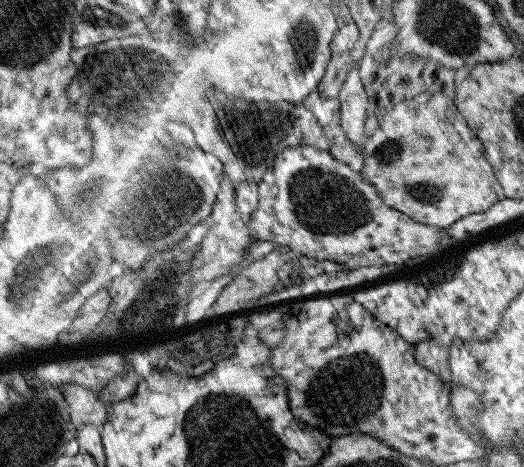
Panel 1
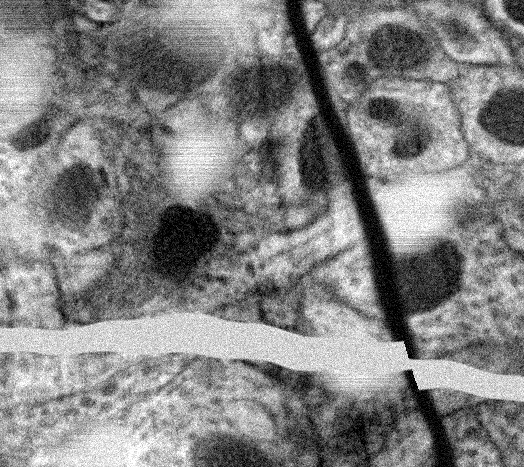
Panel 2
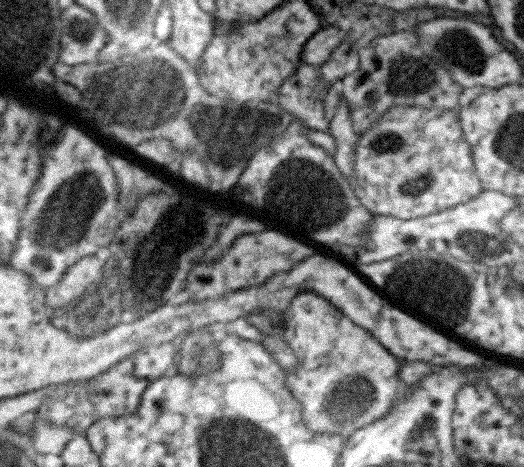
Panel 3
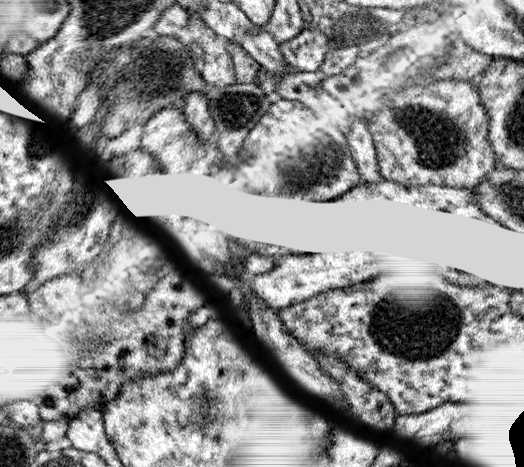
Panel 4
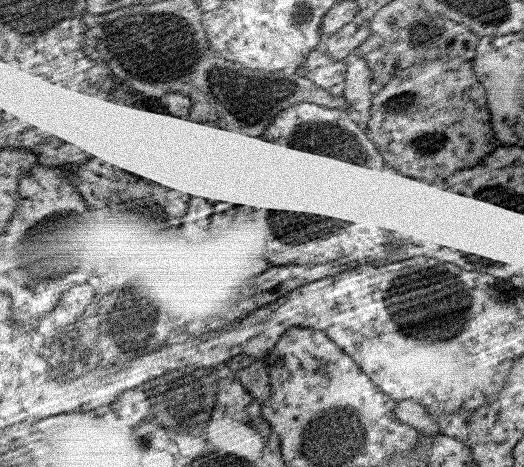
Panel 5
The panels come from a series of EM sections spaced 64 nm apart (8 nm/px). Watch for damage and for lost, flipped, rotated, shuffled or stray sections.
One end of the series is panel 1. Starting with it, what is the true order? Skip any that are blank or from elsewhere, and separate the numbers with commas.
1, 5, 3, 2, 4

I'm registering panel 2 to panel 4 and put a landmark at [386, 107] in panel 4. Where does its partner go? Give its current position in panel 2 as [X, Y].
[366, 100]

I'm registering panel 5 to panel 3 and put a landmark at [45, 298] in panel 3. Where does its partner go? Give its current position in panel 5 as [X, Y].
[35, 322]

